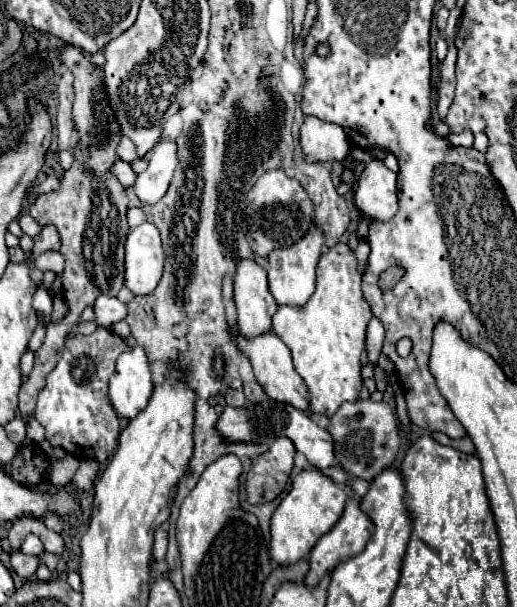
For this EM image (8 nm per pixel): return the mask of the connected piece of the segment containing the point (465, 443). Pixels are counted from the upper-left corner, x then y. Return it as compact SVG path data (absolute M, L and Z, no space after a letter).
M434 433L434 439L438 439L440 443L444 443L444 445L448 445L450 447L454 447L454 449L458 449L462 453L466 453L467 455L473 455L476 452L475 446L469 436L466 436L460 440L452 440L448 439L446 435L442 435L442 433Z

